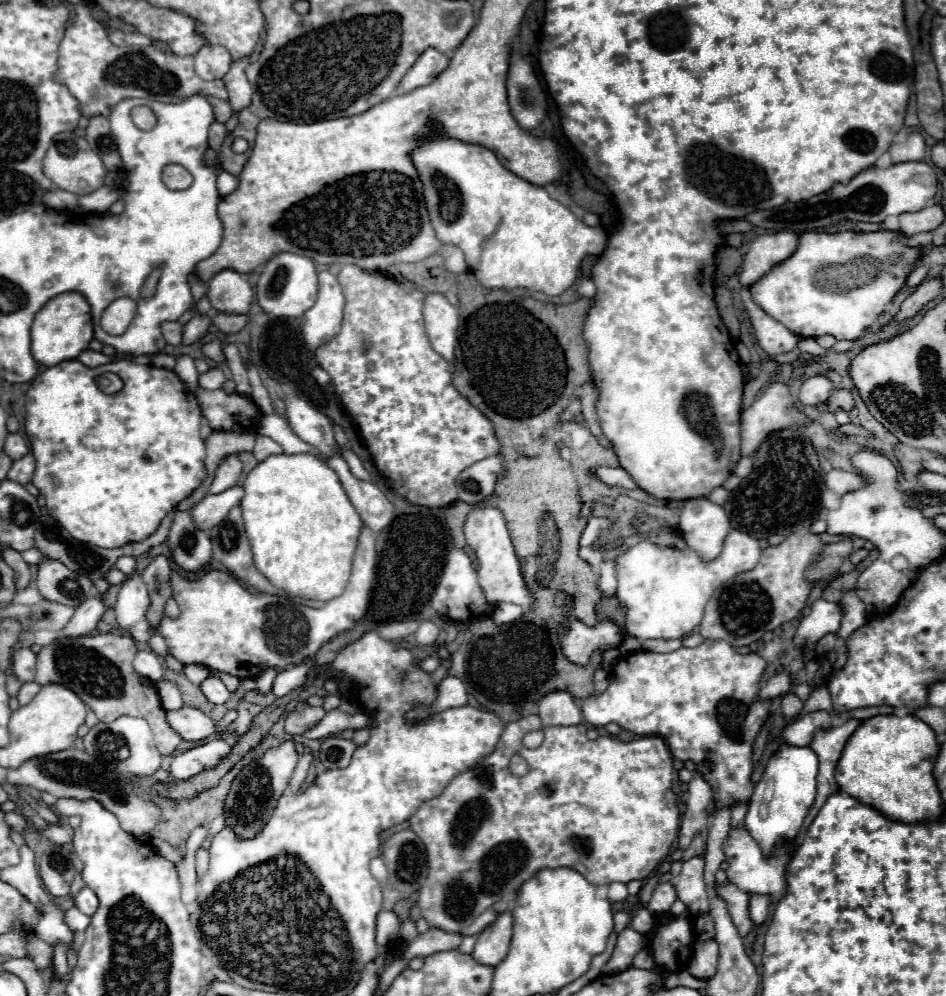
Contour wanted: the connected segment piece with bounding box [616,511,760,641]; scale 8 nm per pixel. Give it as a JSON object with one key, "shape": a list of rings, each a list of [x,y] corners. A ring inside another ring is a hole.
{"shape":[[[638,511],[632,527],[644,539],[628,547],[616,559],[616,597],[626,609],[626,631],[636,639],[682,639],[702,621],[704,607],[712,593],[728,579],[754,569],[760,561],[760,543],[748,533],[732,529],[724,541],[722,553],[712,561],[702,561],[690,549],[676,529],[666,521]]]}

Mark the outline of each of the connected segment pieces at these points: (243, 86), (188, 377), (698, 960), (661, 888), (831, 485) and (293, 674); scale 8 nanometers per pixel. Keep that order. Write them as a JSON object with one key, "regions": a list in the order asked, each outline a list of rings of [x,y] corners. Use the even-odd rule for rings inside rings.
{"regions":[[[[240,59],[240,61],[232,63],[230,71],[222,77],[226,91],[228,91],[228,103],[234,113],[242,111],[252,101],[252,87],[250,87],[248,79],[244,77],[246,65],[248,65],[248,59]]],[[[186,355],[176,357],[176,367],[174,373],[184,381],[184,385],[188,385],[190,391],[194,391],[198,387],[198,371],[194,367],[194,361]]],[[[694,941],[692,957],[688,961],[688,973],[696,979],[710,979],[716,973],[718,945],[716,941]]],[[[662,883],[656,887],[656,891],[646,907],[654,917],[664,917],[670,913],[670,907],[674,901],[676,901],[676,889],[670,883]]],[[[832,469],[824,475],[824,485],[834,493],[844,495],[848,489],[856,489],[856,485],[860,485],[860,477],[856,477],[856,473],[850,471]]],[[[306,661],[306,663],[300,663],[300,665],[294,665],[290,669],[284,669],[278,673],[278,677],[274,679],[274,685],[272,685],[272,695],[274,697],[284,697],[288,695],[292,689],[300,687],[306,677],[308,677],[308,671],[310,671],[312,663]]]]}

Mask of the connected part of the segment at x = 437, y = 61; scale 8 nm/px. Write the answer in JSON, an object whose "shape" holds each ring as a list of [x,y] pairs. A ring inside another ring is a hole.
{"shape":[[[426,49],[420,59],[416,61],[416,65],[404,75],[400,87],[404,91],[412,91],[416,87],[422,87],[422,85],[428,85],[432,83],[450,63],[450,57],[436,51],[436,49]]]}

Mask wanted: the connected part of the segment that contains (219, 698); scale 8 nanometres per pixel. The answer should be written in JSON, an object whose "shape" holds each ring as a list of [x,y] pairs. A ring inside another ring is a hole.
{"shape":[[[206,677],[200,688],[208,701],[216,705],[222,705],[222,703],[226,703],[232,697],[232,693],[226,689],[226,685],[217,677]]]}

